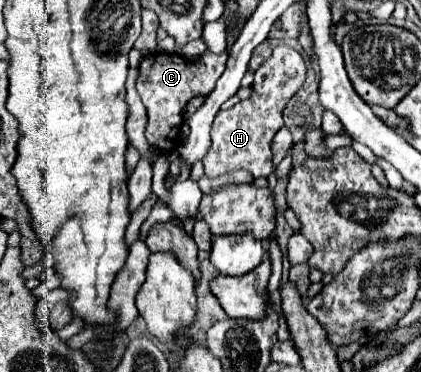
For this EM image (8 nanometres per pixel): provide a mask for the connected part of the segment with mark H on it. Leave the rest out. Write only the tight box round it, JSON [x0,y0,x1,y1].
[202,45,306,177]

